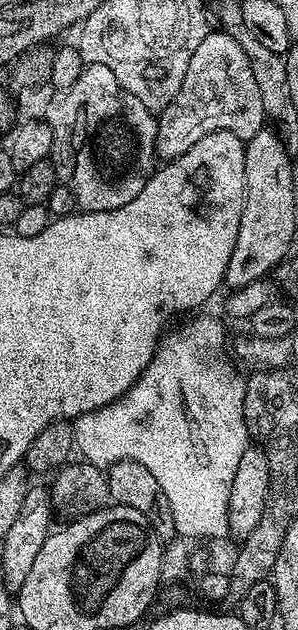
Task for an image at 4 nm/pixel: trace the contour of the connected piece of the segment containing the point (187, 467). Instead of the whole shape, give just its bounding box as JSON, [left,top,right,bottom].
[71,318,249,536]

